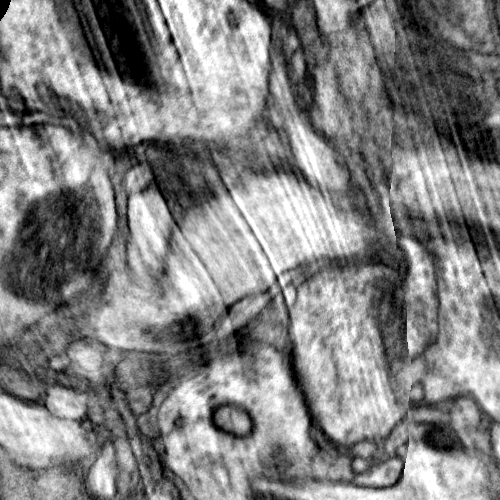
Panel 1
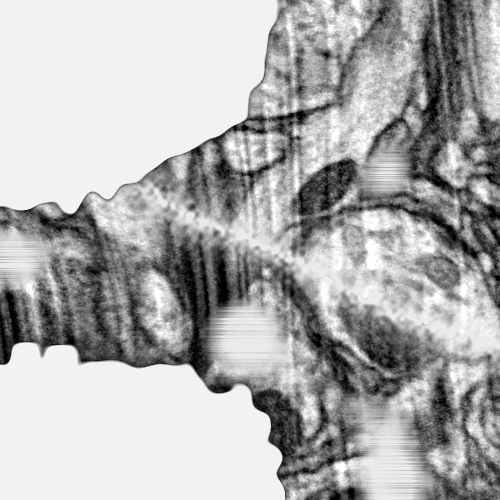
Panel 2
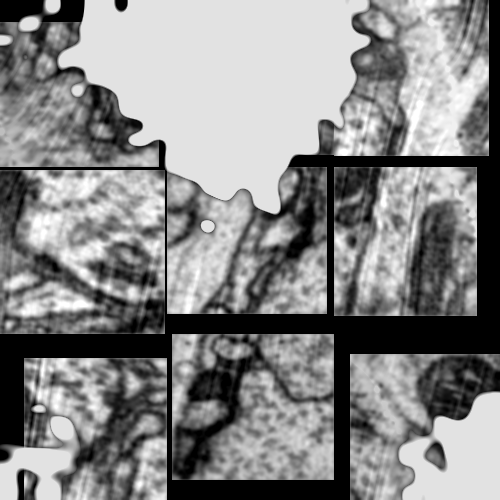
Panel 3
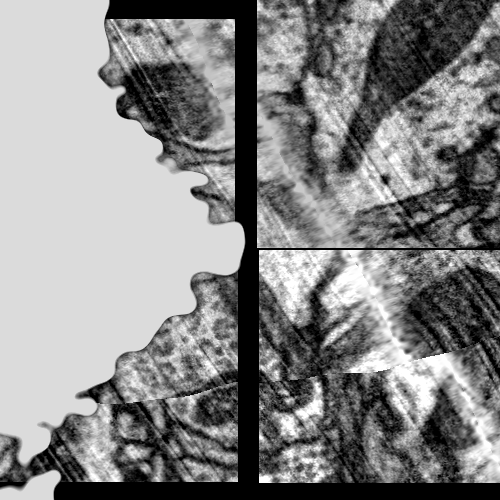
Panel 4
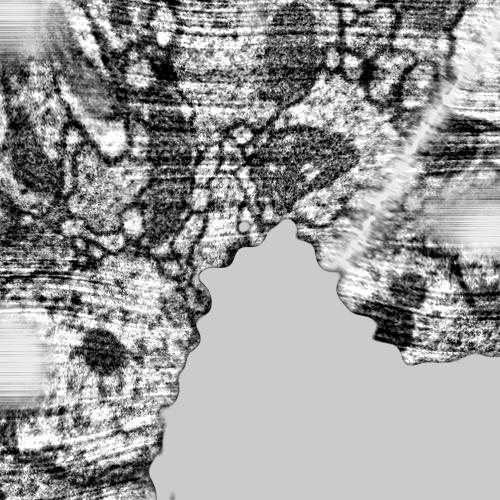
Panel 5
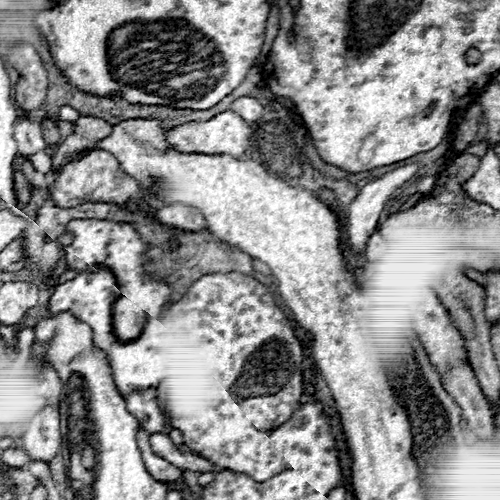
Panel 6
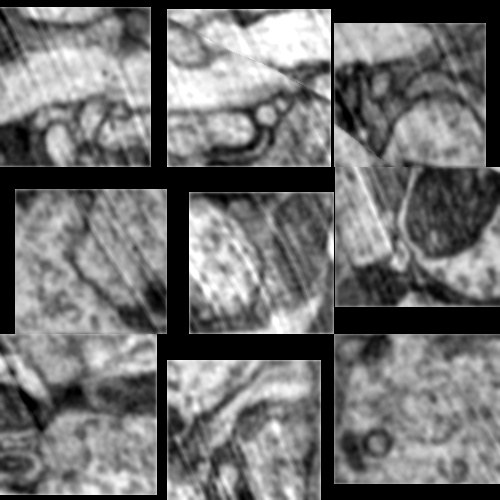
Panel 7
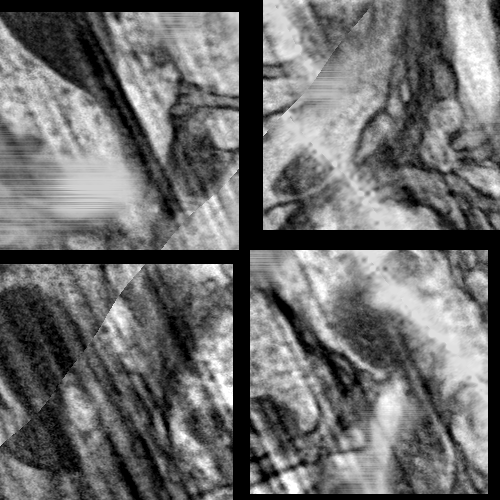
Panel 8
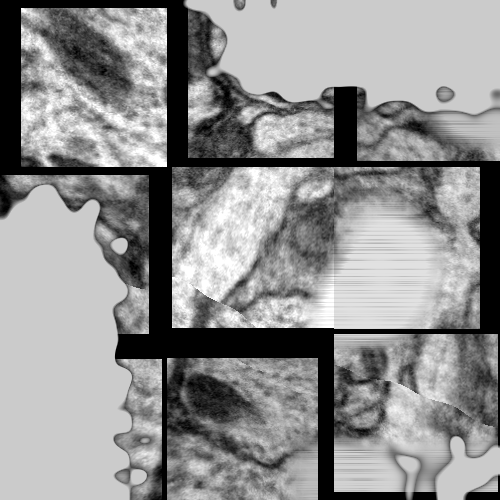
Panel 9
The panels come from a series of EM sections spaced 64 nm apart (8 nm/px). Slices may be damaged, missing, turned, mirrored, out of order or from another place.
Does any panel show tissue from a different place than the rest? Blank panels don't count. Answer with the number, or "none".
5

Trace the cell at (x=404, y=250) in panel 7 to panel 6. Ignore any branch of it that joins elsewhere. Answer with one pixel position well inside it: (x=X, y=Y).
(x=250, y=110)

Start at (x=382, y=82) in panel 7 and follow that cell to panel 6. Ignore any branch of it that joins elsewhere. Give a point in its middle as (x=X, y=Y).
(x=30, y=94)

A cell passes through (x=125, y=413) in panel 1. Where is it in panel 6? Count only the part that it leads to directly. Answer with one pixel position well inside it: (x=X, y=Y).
(x=89, y=131)

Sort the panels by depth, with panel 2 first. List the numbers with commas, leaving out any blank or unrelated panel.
2, 8, 4, 1, 6, 9, 3, 7

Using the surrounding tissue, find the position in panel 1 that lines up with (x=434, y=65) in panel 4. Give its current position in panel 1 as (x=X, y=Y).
(x=142, y=14)

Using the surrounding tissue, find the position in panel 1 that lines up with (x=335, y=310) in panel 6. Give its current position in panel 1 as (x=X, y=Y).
(x=372, y=220)

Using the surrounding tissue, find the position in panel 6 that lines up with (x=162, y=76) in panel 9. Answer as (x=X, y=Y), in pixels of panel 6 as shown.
(x=319, y=20)

